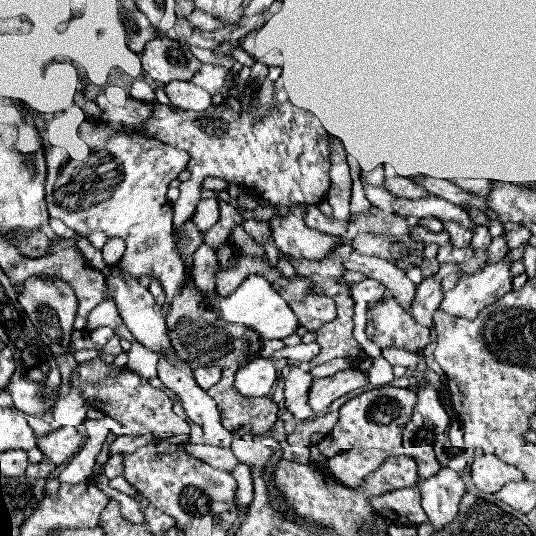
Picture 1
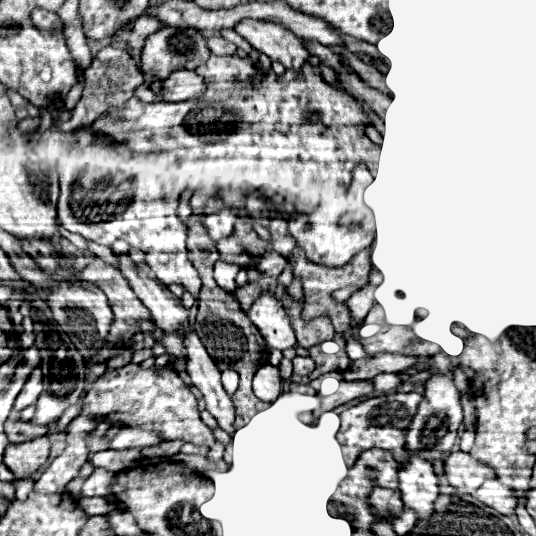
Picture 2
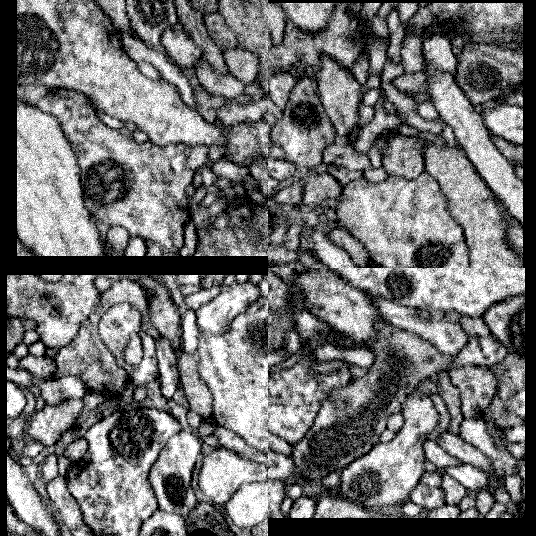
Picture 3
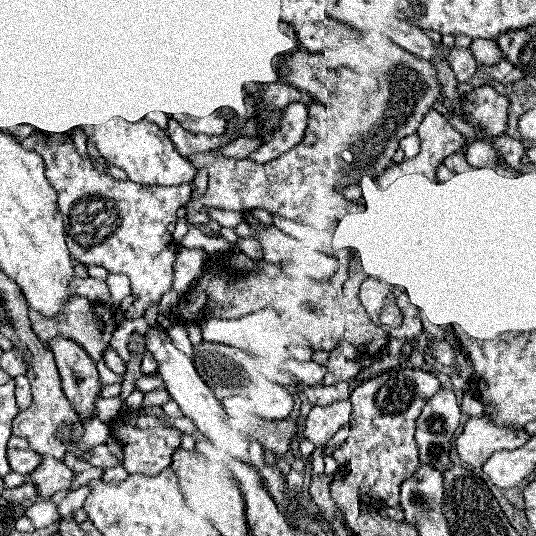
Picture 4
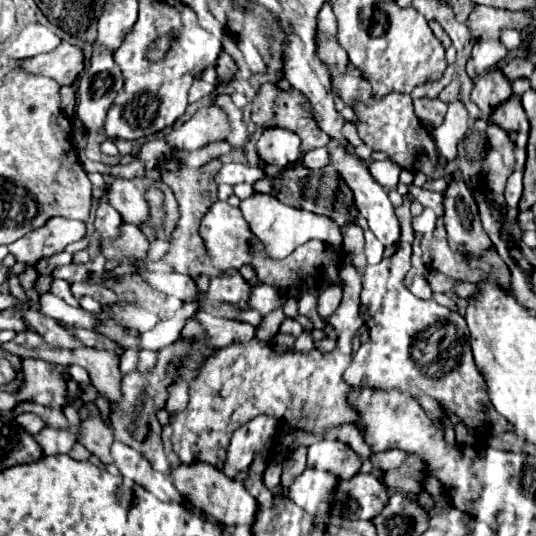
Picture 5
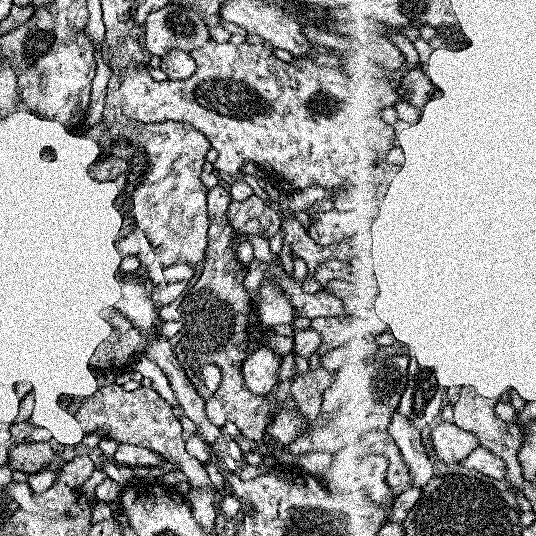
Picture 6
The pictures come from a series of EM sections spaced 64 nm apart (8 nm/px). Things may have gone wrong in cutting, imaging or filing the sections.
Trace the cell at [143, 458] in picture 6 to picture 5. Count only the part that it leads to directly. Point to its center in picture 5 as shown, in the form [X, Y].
[432, 110]

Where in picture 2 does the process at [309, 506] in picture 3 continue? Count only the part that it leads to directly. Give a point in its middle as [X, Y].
[317, 234]

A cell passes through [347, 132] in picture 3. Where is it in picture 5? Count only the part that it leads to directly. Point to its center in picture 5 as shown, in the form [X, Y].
[464, 233]

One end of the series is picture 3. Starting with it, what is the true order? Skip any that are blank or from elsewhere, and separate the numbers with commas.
3, 4, 5, 1, 2, 6

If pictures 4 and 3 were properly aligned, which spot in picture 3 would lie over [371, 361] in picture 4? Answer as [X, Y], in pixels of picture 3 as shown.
[108, 397]

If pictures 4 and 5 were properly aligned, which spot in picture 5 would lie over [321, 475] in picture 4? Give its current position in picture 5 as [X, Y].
[223, 66]

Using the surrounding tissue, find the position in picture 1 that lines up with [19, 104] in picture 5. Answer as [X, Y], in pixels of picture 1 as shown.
[508, 432]

